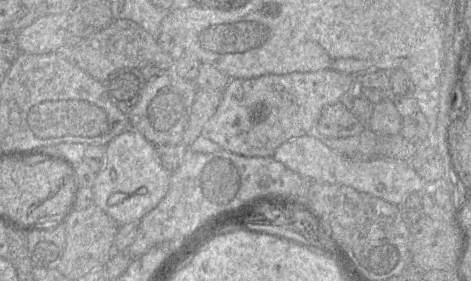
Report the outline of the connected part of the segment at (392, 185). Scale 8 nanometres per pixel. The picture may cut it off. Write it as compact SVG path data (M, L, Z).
M308 133L281 144L273 158L312 182L349 186L398 206L403 206L405 197L410 193L430 187L415 172L410 162L387 158L353 160L330 149L316 133Z

